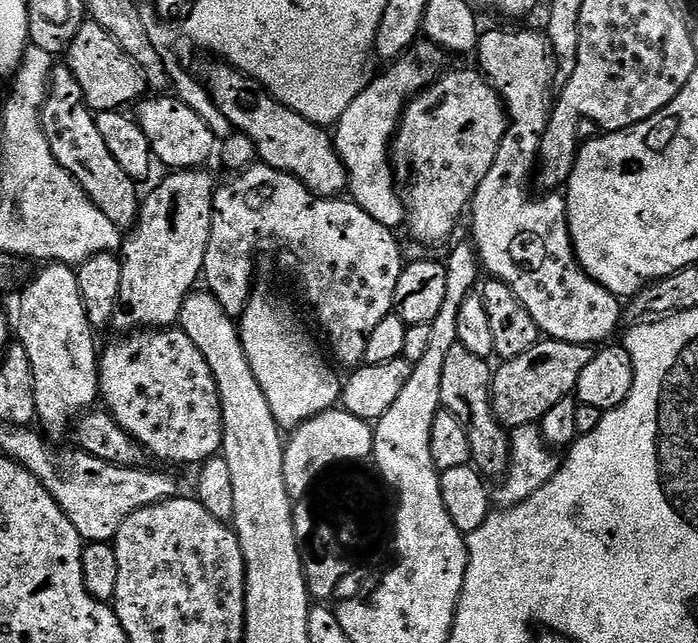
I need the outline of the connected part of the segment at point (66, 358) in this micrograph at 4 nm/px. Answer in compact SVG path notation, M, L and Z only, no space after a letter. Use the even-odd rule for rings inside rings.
M49 263L32 281L20 300L20 321L15 321L14 332L18 342L26 346L26 354L34 366L34 402L36 403L36 420L43 435L49 441L57 442L64 435L73 431L77 419L97 403L100 396L100 365L98 347L92 324L86 318L86 306L78 294L78 278L75 271L67 264Z

